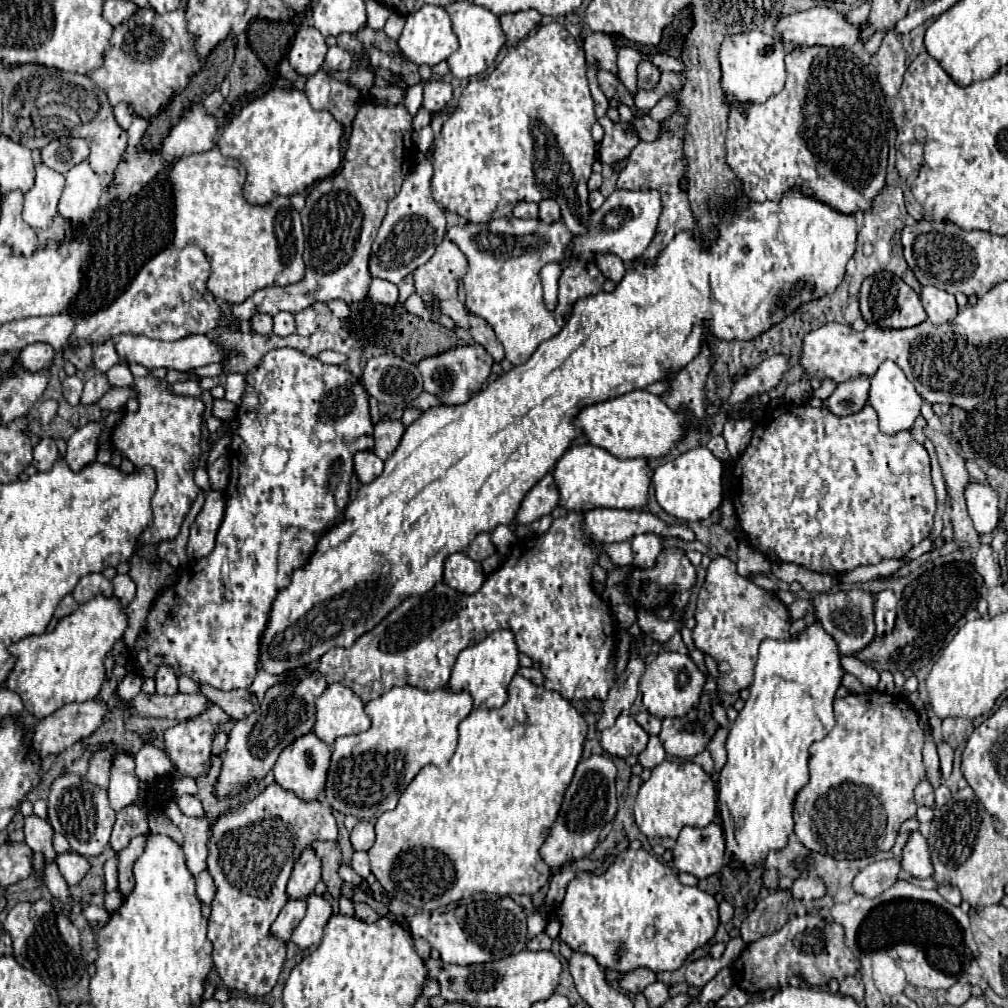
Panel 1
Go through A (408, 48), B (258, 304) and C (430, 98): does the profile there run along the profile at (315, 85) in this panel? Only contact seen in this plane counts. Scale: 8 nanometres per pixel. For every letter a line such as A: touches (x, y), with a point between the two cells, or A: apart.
A: apart
B: touches (355, 113)
C: apart

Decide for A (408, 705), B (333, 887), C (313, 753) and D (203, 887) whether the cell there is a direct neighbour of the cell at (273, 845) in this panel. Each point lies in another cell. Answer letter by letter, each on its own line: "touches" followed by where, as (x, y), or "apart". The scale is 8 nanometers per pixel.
A: touches (327, 803)
B: touches (321, 840)
C: touches (295, 794)
D: touches (214, 884)

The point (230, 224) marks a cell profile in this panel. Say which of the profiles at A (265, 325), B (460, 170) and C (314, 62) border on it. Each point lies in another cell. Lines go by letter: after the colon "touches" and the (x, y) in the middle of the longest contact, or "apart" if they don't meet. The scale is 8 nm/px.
A: apart
B: apart
C: apart

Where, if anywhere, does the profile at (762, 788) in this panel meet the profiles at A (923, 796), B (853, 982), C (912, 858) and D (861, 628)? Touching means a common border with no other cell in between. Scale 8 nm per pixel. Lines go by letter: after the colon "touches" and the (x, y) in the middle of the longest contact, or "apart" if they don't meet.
A: apart
B: apart
C: apart
D: touches (829, 633)

